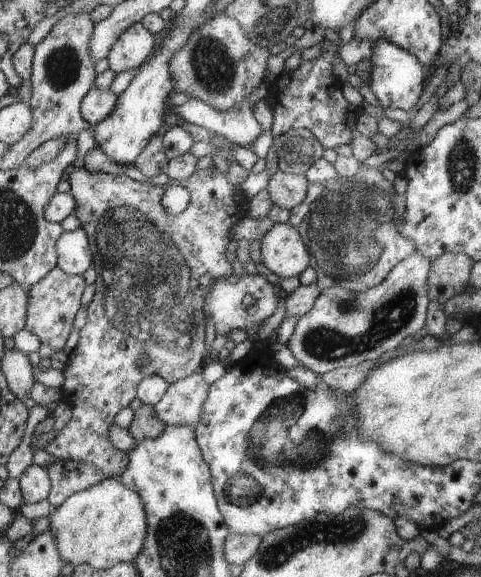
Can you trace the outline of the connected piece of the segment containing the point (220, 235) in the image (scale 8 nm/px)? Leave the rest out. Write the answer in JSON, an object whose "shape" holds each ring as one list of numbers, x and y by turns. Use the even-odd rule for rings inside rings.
{"shape":[[85,168,72,169,67,178,71,185,69,191,71,196,77,202,78,209,75,216,81,222,83,231,90,238,90,252,93,254,95,271,97,272,97,280,95,280,95,293,93,301,87,307,87,323,79,330,79,343,71,354,69,363,66,364,64,373,66,376,65,383,59,389,62,393,63,403,71,412,71,417,63,430,55,436,53,440,46,444,45,451,53,455,59,460,81,460,81,462,91,462,98,468,105,470,107,477,119,478,126,471,127,464,130,463,130,457,121,449,115,448,110,440,110,430,113,426,113,418,119,410,123,410,125,406,131,404,131,400,135,398,135,390,137,384,142,383,147,376,158,375,167,383,171,384,177,380,183,380,187,376,191,376,193,372,199,373,205,365,208,364,207,356,211,356,211,348,207,348,207,296,211,296,212,288,219,279,223,277,236,276,235,264,231,264,231,231,239,220,247,219,248,212,251,208,251,200,247,194,243,192,239,184,235,184,235,180,231,180,231,172,219,172,217,168,209,168,207,170,197,170,193,176,187,179,178,180,170,179,169,183,163,186,152,186,151,184,137,182,127,176,116,176,103,172,88,172],[173,184,184,187,190,193,189,206,180,214,168,214,161,205,161,200,165,190],[145,358,146,362,142,363]]}

